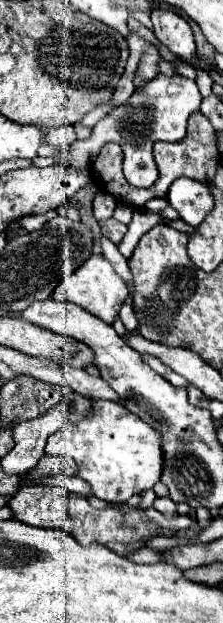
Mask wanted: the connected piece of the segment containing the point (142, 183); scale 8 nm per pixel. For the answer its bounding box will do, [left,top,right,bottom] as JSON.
[31,74,201,188]

